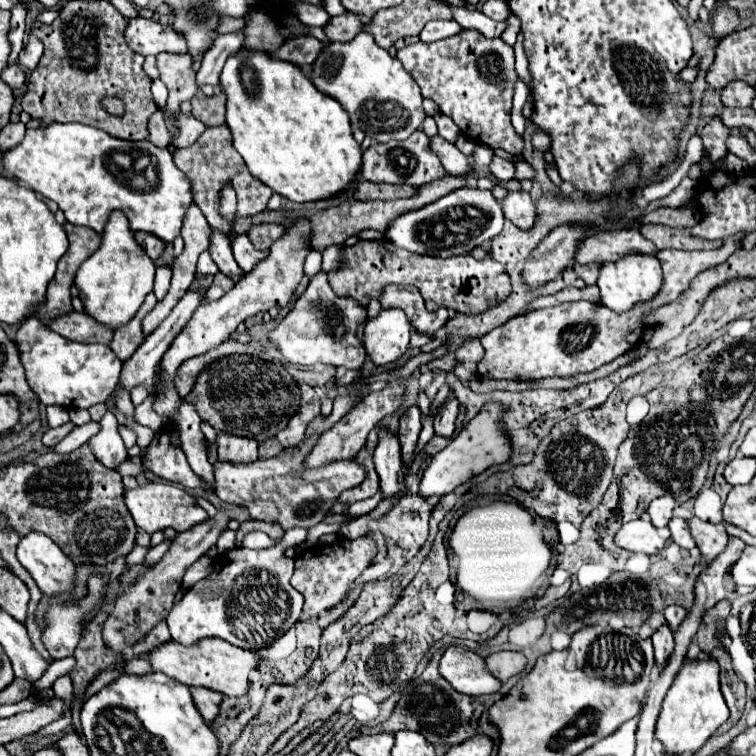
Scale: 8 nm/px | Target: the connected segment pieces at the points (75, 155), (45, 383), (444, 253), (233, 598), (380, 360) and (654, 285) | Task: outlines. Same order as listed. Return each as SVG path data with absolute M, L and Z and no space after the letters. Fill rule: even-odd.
M53 123L45 129L27 129L23 143L3 153L3 165L23 181L25 187L57 203L69 223L89 227L99 235L103 233L109 213L119 209L127 215L133 233L145 231L163 243L173 243L183 227L183 215L193 203L191 181L175 167L171 151L159 149L149 141L121 141L81 123ZM117 153L131 153L135 159L143 155L155 157L157 187L147 193L129 187L121 175L131 175L131 171L123 171L115 163L113 157Z
M35 317L21 323L17 331L17 347L27 373L27 383L43 405L89 409L91 405L105 403L113 395L123 367L121 359L111 351L109 345L73 343L49 331Z
M461 187L435 203L429 203L427 207L405 211L397 219L393 219L387 227L385 237L395 243L401 249L407 249L411 253L419 255L431 255L431 257L453 257L453 255L465 255L471 253L475 247L483 245L487 239L493 239L503 229L503 209L501 203L493 197L491 191L483 189L469 189Z
M293 528L271 549L233 549L215 559L213 573L195 583L185 597L173 605L167 615L171 639L181 645L193 645L205 637L219 637L241 649L263 649L285 635L299 619L303 595L289 583L293 575L293 559L285 557L285 549L297 546L307 538L307 529Z
M383 309L365 327L365 349L375 367L395 363L409 347L411 323L399 309Z
M627 255L617 263L605 263L599 271L597 287L601 291L601 303L611 311L625 313L641 301L649 301L659 295L663 287L663 273L657 257L653 255Z

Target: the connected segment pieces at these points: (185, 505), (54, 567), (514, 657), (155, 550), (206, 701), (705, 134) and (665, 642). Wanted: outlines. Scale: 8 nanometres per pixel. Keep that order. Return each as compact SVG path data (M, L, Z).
M145 483L139 485L137 489L129 489L125 491L125 503L129 507L135 525L149 535L153 535L155 531L165 531L167 527L175 529L177 533L183 533L207 521L207 513L203 509L195 509L195 499L187 495L185 489L171 483Z
M33 531L23 537L17 545L17 559L45 595L69 593L75 585L75 563L47 535Z
M499 651L499 653L489 655L485 661L487 661L487 669L503 683L513 675L519 675L527 667L525 655L517 651Z
M163 541L163 543L159 543L157 547L151 547L151 549L147 551L143 563L151 563L151 565L155 565L155 563L163 557L163 553L169 549L169 545L171 545L171 541Z
M193 687L191 689L191 695L195 699L195 705L199 709L199 713L203 715L203 719L207 723L215 721L215 717L219 715L219 705L223 701L223 695L219 695L217 691L211 691L211 689L199 689L199 687Z
M713 119L711 123L707 123L701 131L701 139L703 139L703 147L705 151L709 151L709 157L713 163L717 163L721 157L727 155L727 137L731 135L731 131L719 121Z
M663 625L657 633L653 633L653 647L655 647L655 661L657 661L657 669L663 669L663 663L667 663L667 659L671 657L671 651L675 647L673 643L673 633L667 625Z

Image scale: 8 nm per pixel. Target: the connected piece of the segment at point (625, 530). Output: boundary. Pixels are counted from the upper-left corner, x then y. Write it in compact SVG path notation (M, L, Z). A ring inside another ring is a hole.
M635 519L625 523L619 529L615 543L623 549L635 553L647 553L647 555L657 555L665 547L665 541L659 537L657 529L647 519Z

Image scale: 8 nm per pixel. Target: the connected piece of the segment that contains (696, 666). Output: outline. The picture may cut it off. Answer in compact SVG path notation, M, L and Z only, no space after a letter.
M711 657L687 659L683 663L683 671L675 677L671 689L663 699L661 713L655 727L655 737L663 743L663 751L667 755L697 753L727 717L729 717L729 709L719 689L717 661L713 661Z

